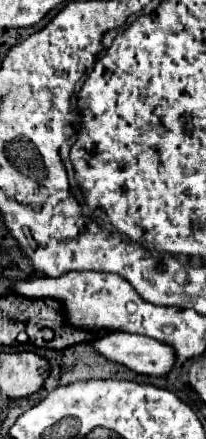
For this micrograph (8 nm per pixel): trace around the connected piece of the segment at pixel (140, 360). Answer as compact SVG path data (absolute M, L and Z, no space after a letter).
M112 332L90 342L90 346L106 360L124 364L126 368L148 376L166 376L172 372L176 362L176 354L170 344L140 334Z

